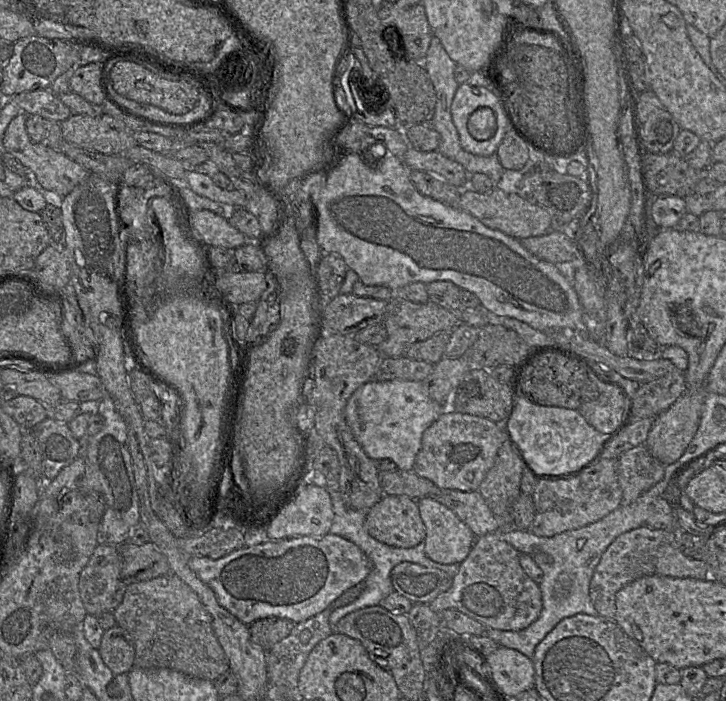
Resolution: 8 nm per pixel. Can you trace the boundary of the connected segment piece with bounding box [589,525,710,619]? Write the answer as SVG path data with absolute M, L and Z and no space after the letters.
M642 525L622 533L602 554L590 581L589 594L598 614L614 619L616 593L628 583L645 575L707 579L710 577L710 569L704 560L688 557L680 550L678 531L665 531Z

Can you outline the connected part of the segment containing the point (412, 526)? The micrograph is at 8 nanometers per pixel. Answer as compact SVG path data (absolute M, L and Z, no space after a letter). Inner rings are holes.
M383 495L368 510L365 529L376 540L399 548L412 548L426 537L418 500L406 495Z

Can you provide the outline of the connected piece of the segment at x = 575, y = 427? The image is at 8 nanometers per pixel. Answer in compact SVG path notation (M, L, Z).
M515 391L513 409L503 426L519 456L536 476L568 474L591 462L599 457L604 444L612 436L597 431L578 410L538 405Z

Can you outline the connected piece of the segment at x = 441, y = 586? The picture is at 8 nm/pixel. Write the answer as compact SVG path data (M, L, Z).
M401 562L390 573L394 591L412 603L429 604L453 584L446 572L412 562Z

